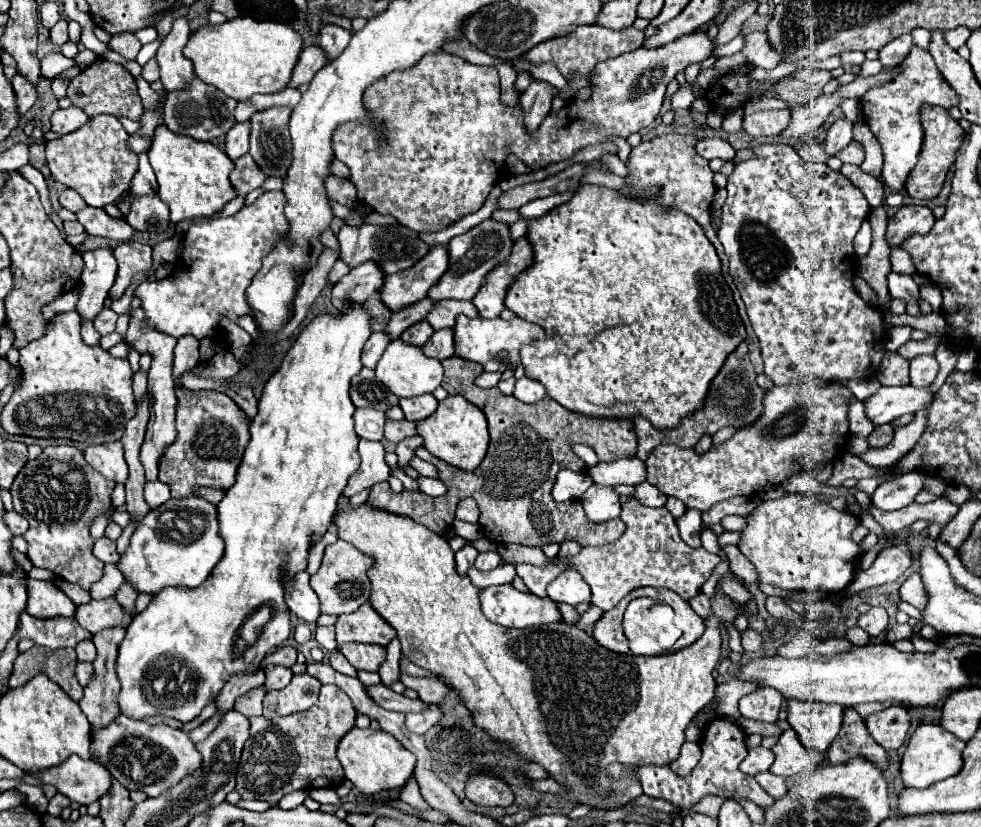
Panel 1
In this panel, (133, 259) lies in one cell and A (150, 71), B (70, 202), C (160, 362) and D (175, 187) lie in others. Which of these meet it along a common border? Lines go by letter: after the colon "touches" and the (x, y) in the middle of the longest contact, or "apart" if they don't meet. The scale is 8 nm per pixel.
A: apart
B: apart
C: apart
D: apart

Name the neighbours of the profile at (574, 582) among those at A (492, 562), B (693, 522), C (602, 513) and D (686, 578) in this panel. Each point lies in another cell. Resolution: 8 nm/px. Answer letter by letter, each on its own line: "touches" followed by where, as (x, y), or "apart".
A: apart
B: apart
C: apart
D: touches (579, 574)

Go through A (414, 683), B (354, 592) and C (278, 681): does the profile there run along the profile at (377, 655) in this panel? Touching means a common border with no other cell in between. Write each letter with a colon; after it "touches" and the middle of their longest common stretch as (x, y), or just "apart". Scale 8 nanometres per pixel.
A: apart
B: apart
C: apart

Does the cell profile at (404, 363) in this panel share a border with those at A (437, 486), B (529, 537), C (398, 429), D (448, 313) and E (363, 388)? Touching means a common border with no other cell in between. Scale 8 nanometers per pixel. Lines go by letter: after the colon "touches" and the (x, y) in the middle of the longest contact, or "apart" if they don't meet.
A: apart
B: touches (443, 372)
C: apart
D: apart
E: touches (384, 385)

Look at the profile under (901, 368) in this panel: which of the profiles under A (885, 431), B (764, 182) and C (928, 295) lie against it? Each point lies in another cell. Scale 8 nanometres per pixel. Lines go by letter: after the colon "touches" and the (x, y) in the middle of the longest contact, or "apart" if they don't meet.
A: apart
B: touches (879, 363)
C: apart

